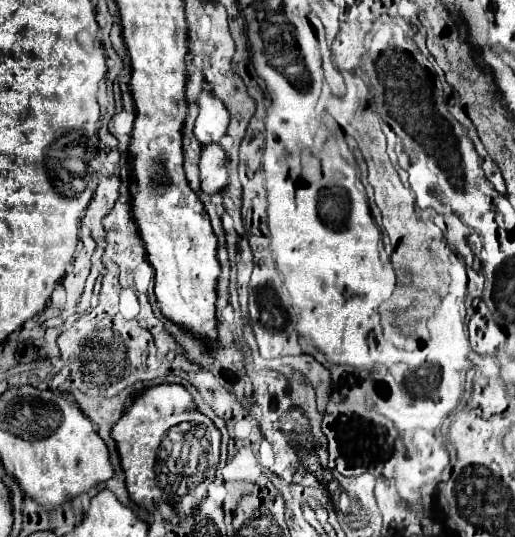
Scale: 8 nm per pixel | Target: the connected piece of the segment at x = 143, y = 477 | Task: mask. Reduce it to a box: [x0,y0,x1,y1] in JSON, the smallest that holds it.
[111,383,221,521]

